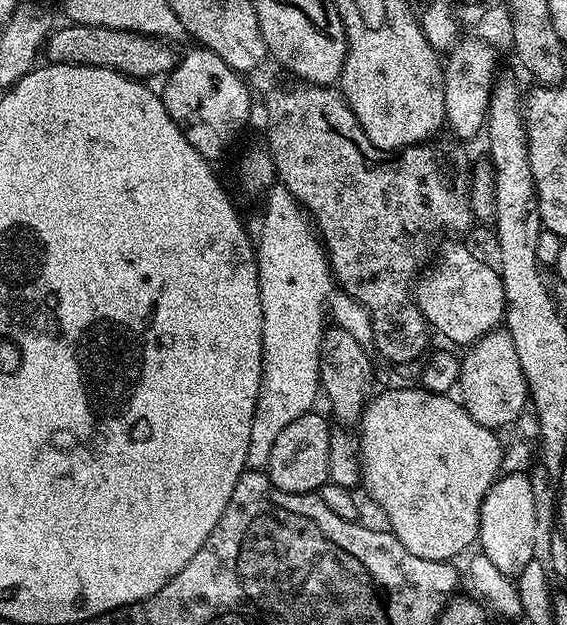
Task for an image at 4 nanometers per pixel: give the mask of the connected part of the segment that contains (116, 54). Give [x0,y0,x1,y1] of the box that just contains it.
[44,23,176,79]

